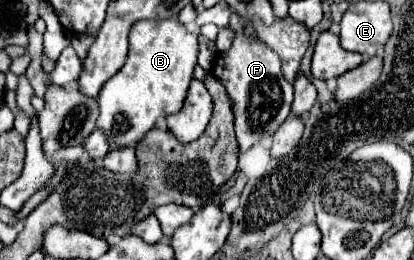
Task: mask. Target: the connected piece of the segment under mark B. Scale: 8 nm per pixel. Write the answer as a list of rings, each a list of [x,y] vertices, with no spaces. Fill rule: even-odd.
[[[140,20],[130,30],[128,58],[98,94],[100,116],[96,128],[106,134],[110,150],[136,146],[160,116],[182,110],[192,70],[198,56],[198,36],[190,34],[178,20]]]

